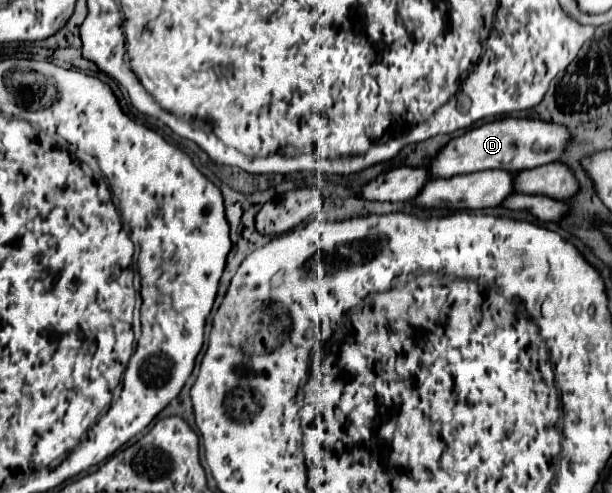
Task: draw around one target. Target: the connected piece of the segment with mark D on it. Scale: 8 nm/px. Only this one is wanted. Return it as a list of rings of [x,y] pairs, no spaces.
[[[504,118],[504,120],[488,122],[468,130],[464,136],[450,140],[438,152],[438,156],[428,164],[430,176],[452,178],[458,174],[472,174],[472,172],[494,170],[494,168],[508,170],[508,172],[538,168],[554,160],[558,162],[570,140],[572,140],[570,130],[554,122],[542,122],[542,120],[530,120],[530,118]]]

